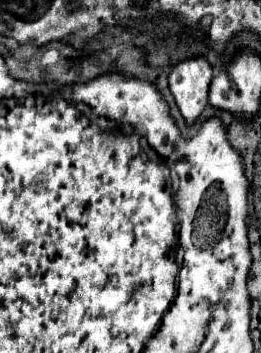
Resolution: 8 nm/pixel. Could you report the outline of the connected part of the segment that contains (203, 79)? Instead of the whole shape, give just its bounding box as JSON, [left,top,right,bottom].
[168,57,214,127]

